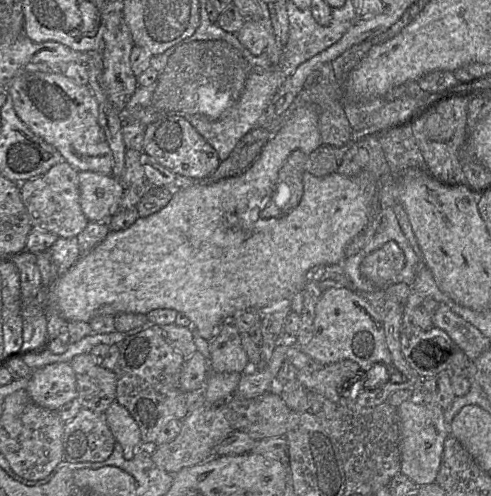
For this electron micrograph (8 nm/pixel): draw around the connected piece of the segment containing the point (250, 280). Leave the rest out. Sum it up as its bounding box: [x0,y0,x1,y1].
[48,104,377,341]

